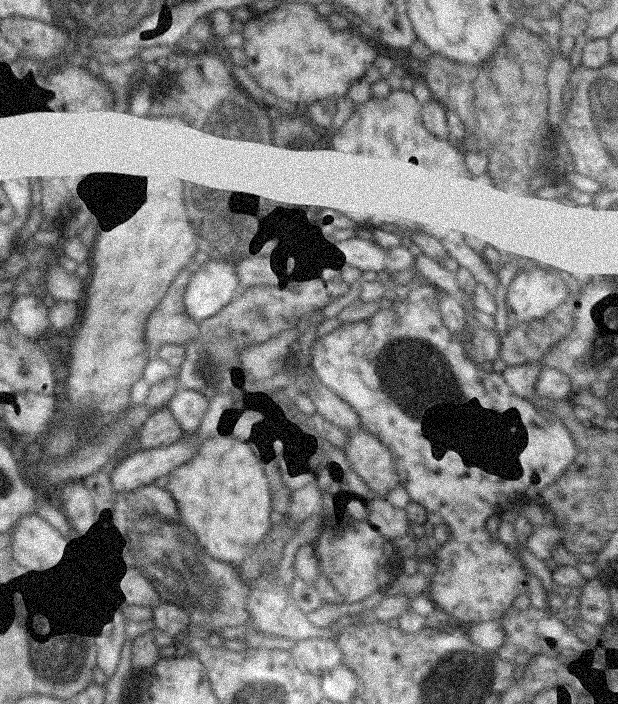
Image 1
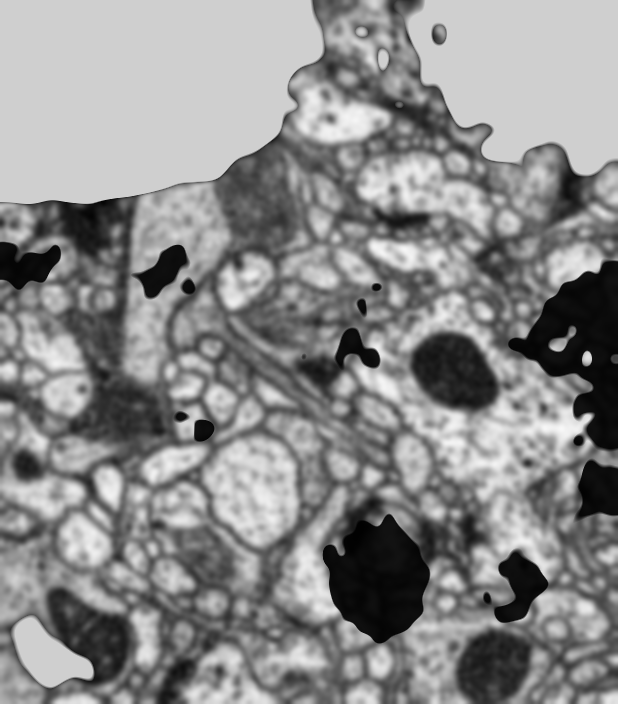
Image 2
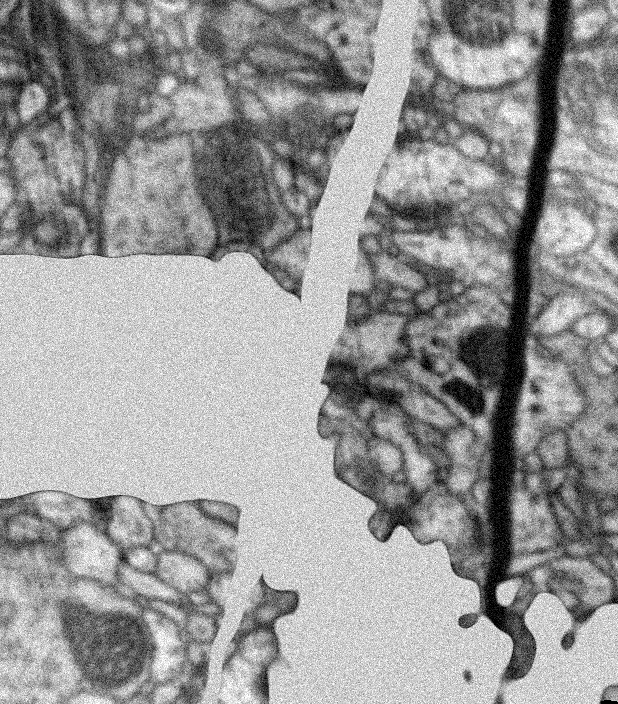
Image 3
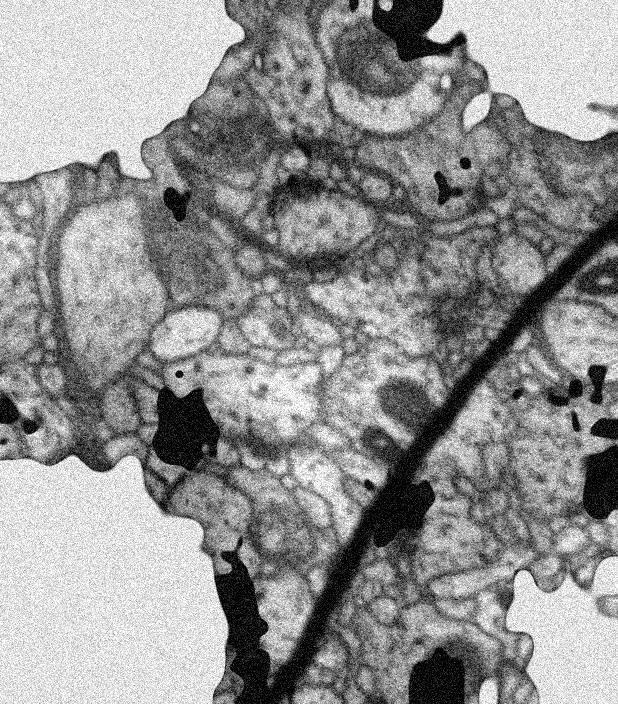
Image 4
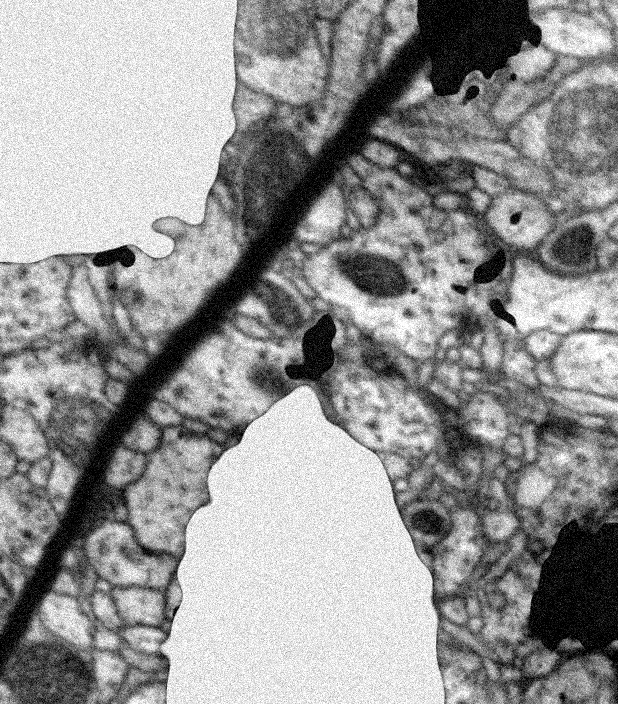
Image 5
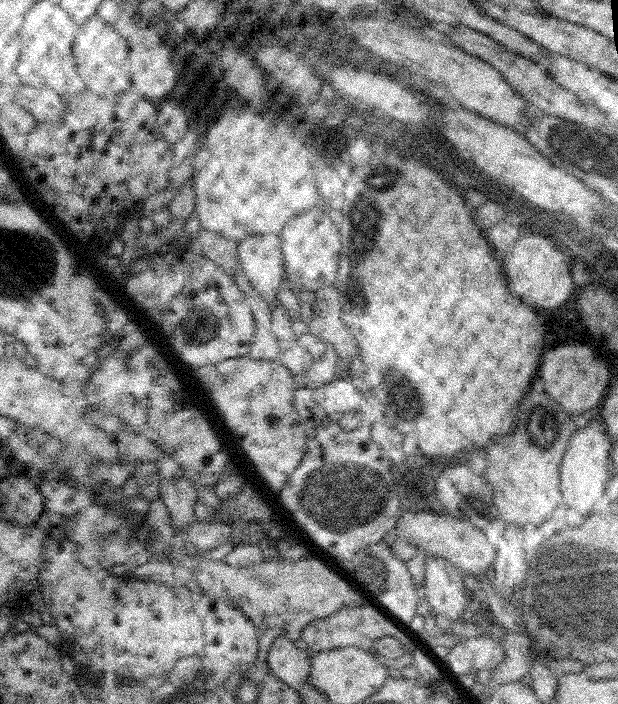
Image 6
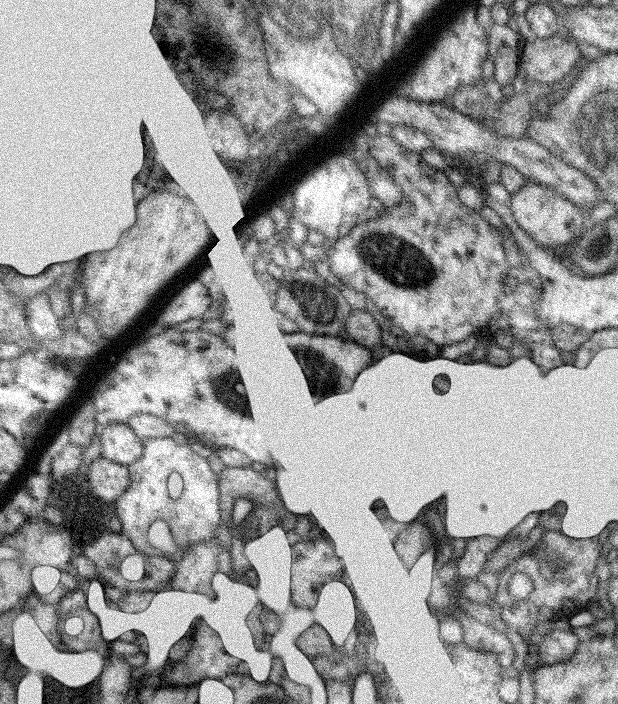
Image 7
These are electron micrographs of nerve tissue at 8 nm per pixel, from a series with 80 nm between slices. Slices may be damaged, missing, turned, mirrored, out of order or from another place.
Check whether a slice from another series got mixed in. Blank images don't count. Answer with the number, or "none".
6

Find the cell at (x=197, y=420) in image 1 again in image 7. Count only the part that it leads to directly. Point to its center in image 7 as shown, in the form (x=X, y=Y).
(x=122, y=445)

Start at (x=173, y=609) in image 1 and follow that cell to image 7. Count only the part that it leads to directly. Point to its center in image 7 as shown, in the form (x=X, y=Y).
(x=200, y=579)

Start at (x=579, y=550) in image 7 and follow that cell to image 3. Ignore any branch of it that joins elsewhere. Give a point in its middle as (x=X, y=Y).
(x=595, y=589)

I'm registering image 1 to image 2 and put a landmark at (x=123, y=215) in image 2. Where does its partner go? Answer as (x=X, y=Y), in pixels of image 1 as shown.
(x=93, y=230)

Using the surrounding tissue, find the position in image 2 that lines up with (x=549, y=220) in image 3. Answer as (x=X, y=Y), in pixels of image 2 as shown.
(x=570, y=248)

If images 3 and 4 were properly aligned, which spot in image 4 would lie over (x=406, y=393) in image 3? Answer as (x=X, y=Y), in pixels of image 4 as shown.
(x=322, y=444)

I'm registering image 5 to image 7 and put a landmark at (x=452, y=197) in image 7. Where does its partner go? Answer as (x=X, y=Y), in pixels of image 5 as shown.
(x=430, y=205)

